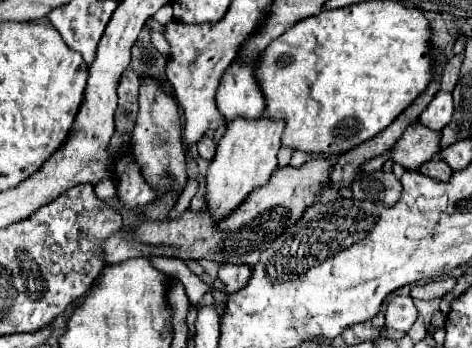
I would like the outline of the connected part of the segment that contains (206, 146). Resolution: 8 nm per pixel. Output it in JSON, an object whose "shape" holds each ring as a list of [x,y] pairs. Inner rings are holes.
{"shape":[[[201,137],[199,143],[197,143],[197,149],[199,149],[199,155],[201,155],[205,161],[211,161],[213,155],[215,155],[215,143],[213,143],[213,139],[209,139],[209,137]]]}

